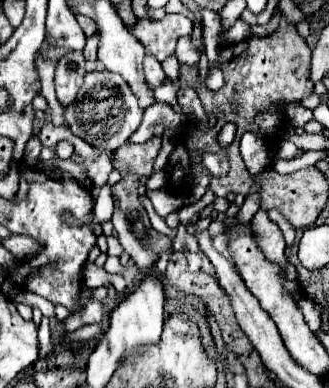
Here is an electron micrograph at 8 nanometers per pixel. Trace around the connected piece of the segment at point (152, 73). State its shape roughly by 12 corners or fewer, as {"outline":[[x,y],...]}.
{"outline":[[145,56],[145,76],[151,90],[165,82],[165,72],[153,56]]}

